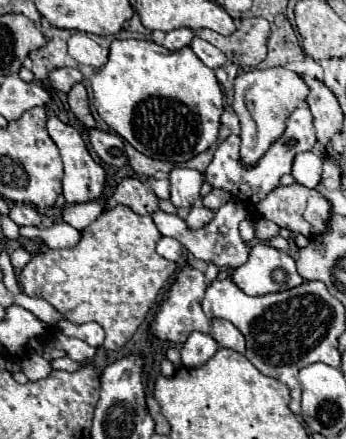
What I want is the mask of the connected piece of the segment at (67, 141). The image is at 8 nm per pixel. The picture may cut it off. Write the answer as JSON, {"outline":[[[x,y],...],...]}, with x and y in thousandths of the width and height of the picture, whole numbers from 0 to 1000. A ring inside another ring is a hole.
{"outline":[[[142,267],[136,276],[136,298],[142,312],[153,317],[153,326],[165,330],[182,376],[188,376],[188,403],[182,403],[182,449],[194,453],[194,462],[251,462],[251,458],[275,458],[298,444],[303,417],[309,417],[309,394],[303,385],[257,353],[228,298],[182,276],[171,276],[165,267]]]}

